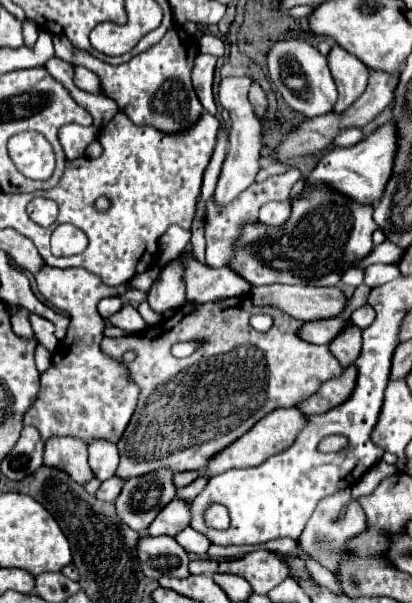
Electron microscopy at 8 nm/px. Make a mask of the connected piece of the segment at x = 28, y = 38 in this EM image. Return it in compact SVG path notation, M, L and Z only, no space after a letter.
M26 18L23 21L23 37L25 46L33 48L38 39L39 32L40 29L38 25L32 19Z

